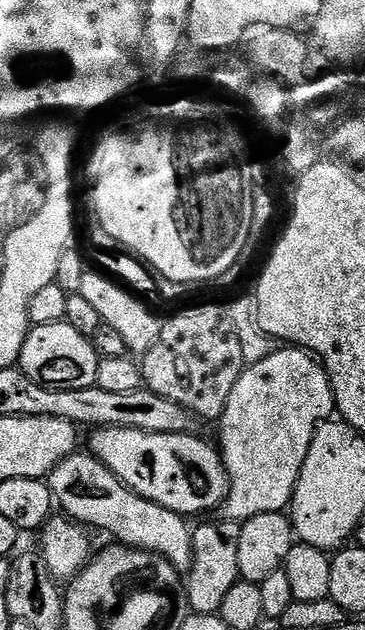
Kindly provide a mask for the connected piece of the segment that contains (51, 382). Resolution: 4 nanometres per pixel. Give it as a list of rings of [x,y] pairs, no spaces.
[[[64,321],[53,325],[37,325],[29,328],[28,338],[20,352],[18,367],[29,379],[47,389],[78,391],[90,389],[96,384],[100,356],[89,338],[78,335],[74,327]]]

